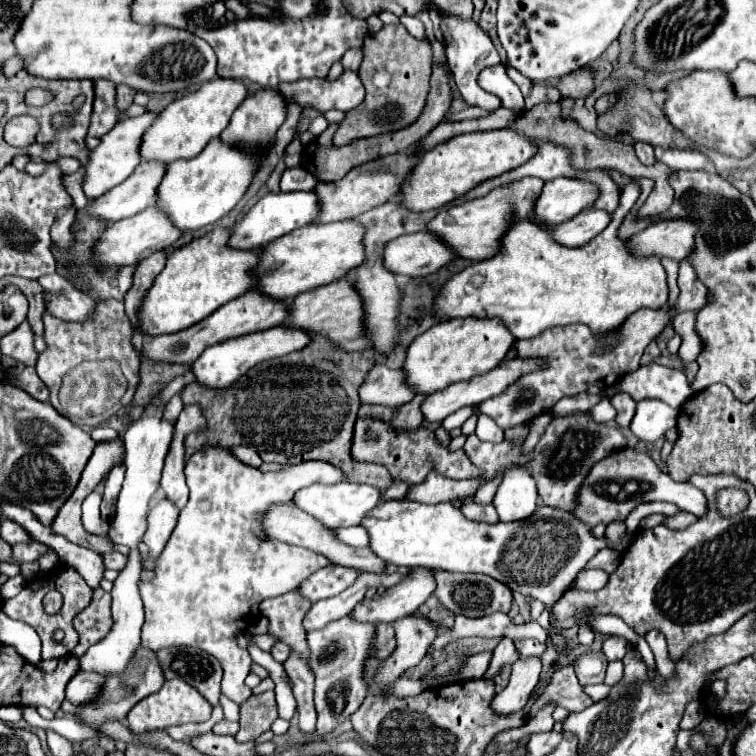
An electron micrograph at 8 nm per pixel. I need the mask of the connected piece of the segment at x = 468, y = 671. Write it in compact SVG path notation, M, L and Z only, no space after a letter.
M482 651L482 653L470 655L466 659L466 665L462 667L460 675L452 677L452 679L458 681L458 679L480 679L480 677L484 677L484 673L490 665L490 659L492 659L492 651Z

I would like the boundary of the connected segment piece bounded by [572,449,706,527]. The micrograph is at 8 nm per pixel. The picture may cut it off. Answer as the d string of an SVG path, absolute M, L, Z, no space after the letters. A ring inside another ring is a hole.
M624 449L618 451L614 455L610 455L608 459L596 463L596 467L590 471L588 479L584 481L584 487L580 489L580 497L578 497L578 507L572 511L578 519L584 519L584 523L588 523L588 527L596 527L598 523L608 525L610 521L616 519L626 519L626 515L640 503L648 503L648 501L670 501L674 505L678 505L682 511L690 511L694 515L704 515L706 513L706 497L700 489L688 485L688 483L678 483L674 479L670 479L668 473L662 473L658 469L658 465L652 461L652 457L648 453L638 453L634 449ZM626 481L636 481L638 487L630 489L620 489L620 493L616 497L612 497L606 489L608 483L626 483Z

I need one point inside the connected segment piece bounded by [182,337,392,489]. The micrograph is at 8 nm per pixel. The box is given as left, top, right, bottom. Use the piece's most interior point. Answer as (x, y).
(302, 406)

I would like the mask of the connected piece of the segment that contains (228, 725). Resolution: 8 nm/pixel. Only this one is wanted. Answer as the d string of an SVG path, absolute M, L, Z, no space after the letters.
M222 719L222 721L218 721L218 723L214 725L212 731L216 731L218 735L236 735L238 723L232 723L232 721L228 721L228 719Z

